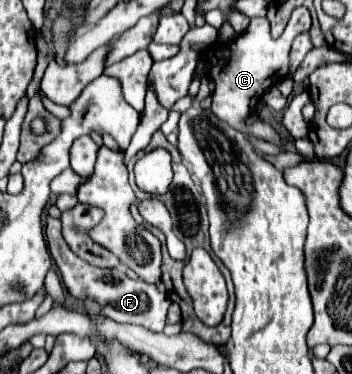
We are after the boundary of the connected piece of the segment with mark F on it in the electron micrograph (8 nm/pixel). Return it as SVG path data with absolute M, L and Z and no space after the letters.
M46 217L46 241L48 241L48 249L52 259L56 261L56 267L62 273L62 281L66 285L66 289L70 291L70 295L84 299L84 297L92 297L94 301L100 301L102 311L106 317L118 321L118 323L132 323L132 325L140 325L146 327L150 331L164 331L168 308L172 302L167 302L167 295L158 291L154 285L144 283L140 279L130 279L126 277L122 267L116 269L100 269L94 267L86 261L82 261L78 255L74 255L70 251L70 247L66 245L62 233L60 233L60 221L54 217Z

